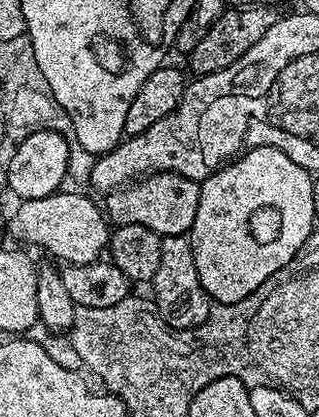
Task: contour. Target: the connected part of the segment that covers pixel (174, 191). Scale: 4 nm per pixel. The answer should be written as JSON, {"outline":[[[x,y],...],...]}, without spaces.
{"outline":[[[149,174],[119,190],[111,191],[108,198],[108,218],[116,226],[126,224],[142,224],[154,233],[163,237],[187,235],[194,224],[194,216],[198,216],[198,200],[200,199],[200,183],[185,178],[183,174]]]}

